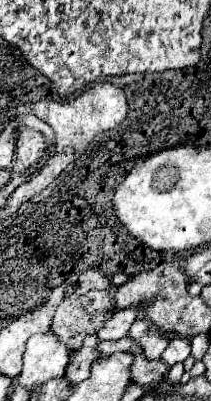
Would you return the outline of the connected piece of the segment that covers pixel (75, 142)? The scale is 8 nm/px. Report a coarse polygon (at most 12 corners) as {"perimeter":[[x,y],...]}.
{"perimeter":[[101,81],[71,101],[23,105],[55,131],[55,155],[31,175],[49,185],[97,133],[127,115],[123,89]]}

